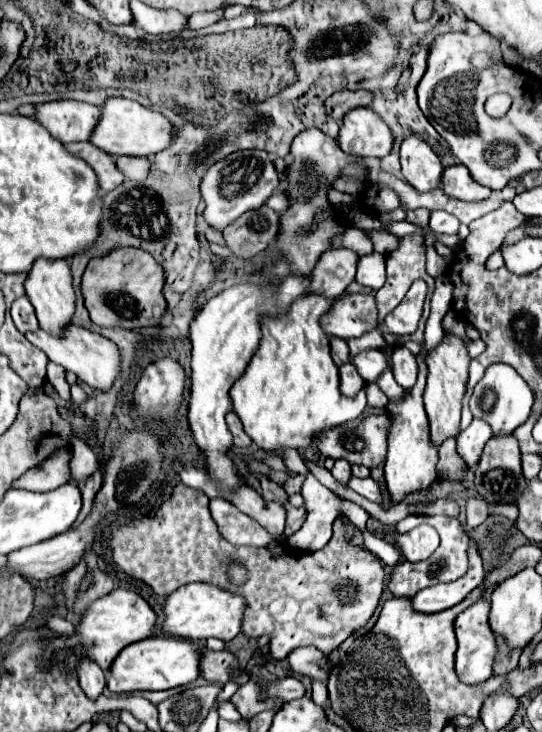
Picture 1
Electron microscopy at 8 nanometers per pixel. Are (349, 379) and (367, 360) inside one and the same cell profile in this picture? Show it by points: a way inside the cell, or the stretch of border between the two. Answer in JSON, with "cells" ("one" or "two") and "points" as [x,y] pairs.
{"cells":"two","points":[[349,362],[356,368],[356,371],[360,374],[360,377],[362,377],[362,379],[364,379],[364,381],[366,381],[367,384]]}

